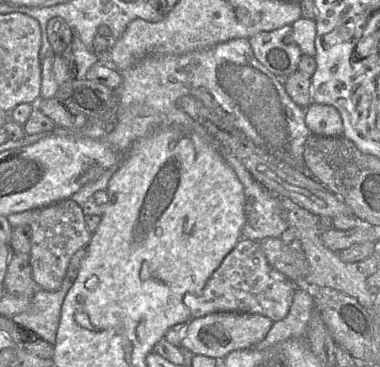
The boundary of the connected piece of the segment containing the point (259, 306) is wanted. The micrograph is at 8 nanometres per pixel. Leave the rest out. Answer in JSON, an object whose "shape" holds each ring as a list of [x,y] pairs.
{"shape":[[[241,238],[203,290],[199,294],[186,294],[184,302],[193,319],[218,312],[246,312],[263,315],[274,323],[287,316],[296,291],[296,285],[269,264],[258,241]]]}

